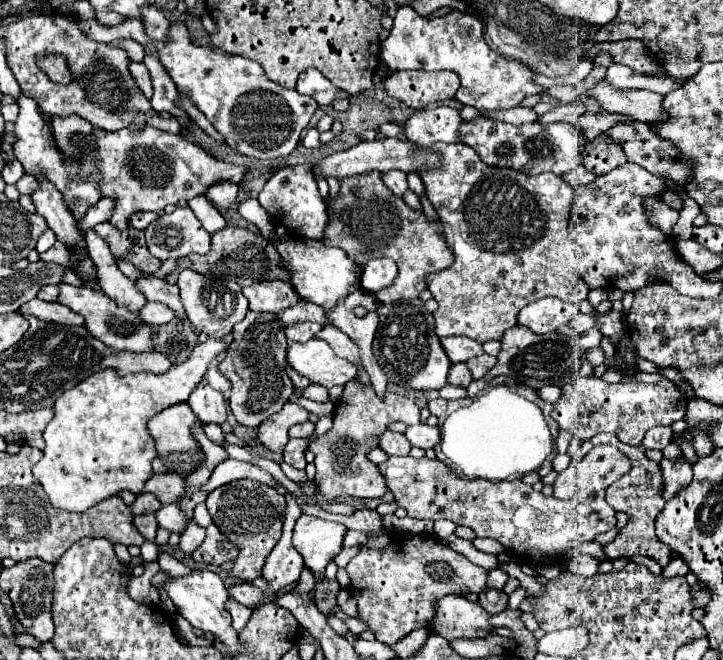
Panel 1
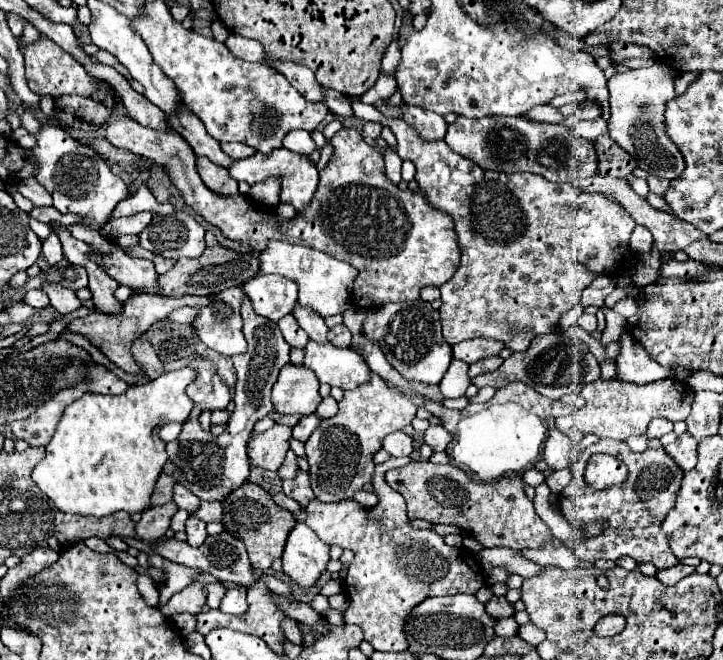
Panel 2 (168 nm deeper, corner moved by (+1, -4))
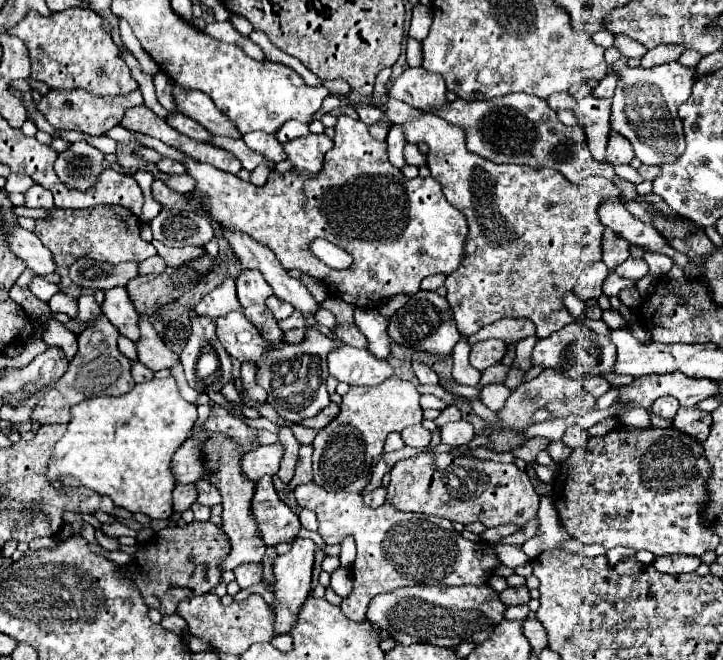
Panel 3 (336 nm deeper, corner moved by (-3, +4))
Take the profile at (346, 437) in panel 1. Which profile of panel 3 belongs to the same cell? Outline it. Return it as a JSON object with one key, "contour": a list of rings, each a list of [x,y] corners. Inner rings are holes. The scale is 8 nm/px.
{"contour":[[[389,376],[379,386],[351,386],[339,408],[339,414],[313,440],[315,484],[327,492],[363,492],[371,478],[371,468],[383,454],[385,438],[405,426],[421,424],[423,408],[419,406],[419,392],[411,382]]]}

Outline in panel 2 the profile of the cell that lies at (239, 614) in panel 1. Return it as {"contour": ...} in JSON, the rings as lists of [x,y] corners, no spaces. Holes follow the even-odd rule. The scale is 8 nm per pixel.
{"contour":[[[235,586],[231,590],[227,590],[223,602],[221,602],[221,612],[225,614],[235,614],[241,616],[247,612],[247,600],[245,600],[247,588],[245,586]]]}

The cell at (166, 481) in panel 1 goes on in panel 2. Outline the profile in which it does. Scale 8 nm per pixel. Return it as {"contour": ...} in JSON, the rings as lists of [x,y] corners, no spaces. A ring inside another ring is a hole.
{"contour":[[[177,484],[175,486],[175,496],[173,496],[173,500],[177,502],[177,506],[179,508],[183,508],[183,510],[187,510],[187,512],[197,512],[199,510],[199,504],[201,504],[201,500],[197,498],[197,496],[193,496],[187,488],[183,488],[181,484]]]}

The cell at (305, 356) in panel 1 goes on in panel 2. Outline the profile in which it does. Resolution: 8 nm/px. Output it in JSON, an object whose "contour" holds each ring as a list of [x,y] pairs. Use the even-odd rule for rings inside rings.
{"contour":[[[309,340],[305,346],[303,366],[311,368],[321,384],[355,390],[371,380],[367,362],[351,348],[337,348],[333,344],[317,344]]]}

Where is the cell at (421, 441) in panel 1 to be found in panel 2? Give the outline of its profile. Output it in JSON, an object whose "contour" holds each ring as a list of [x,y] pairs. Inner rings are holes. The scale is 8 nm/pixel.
{"contour":[[[429,426],[425,432],[425,442],[435,450],[435,452],[445,452],[447,446],[451,444],[453,434],[447,432],[443,426]]]}

